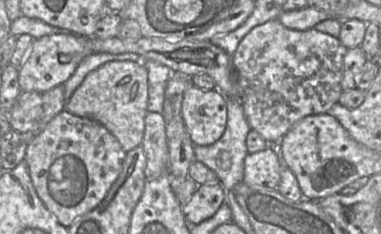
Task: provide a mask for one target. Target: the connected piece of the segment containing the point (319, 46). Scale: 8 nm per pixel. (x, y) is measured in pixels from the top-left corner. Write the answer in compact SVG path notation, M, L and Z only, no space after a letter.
M278 19L254 27L243 37L231 56L237 96L250 128L277 149L279 141L298 121L306 116L329 112L338 103L343 91L343 58L347 50L338 38L330 34L314 28L304 31L288 29Z

